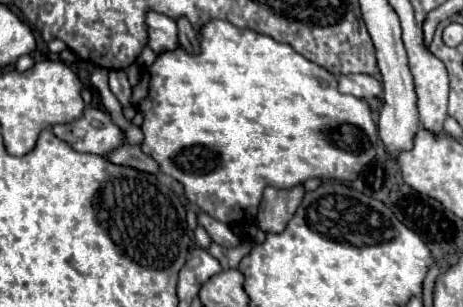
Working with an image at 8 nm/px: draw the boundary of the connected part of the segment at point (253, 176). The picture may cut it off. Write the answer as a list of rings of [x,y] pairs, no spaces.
[[[213,19],[213,21],[205,23],[201,27],[201,31],[197,31],[197,39],[201,39],[197,55],[187,53],[181,45],[173,51],[165,51],[165,53],[157,55],[155,63],[143,71],[141,81],[133,87],[131,105],[139,113],[143,113],[141,131],[145,135],[145,139],[141,143],[141,151],[151,155],[159,163],[159,173],[165,173],[165,175],[173,177],[175,181],[179,181],[183,185],[187,199],[193,205],[197,205],[203,213],[207,213],[213,219],[227,225],[236,225],[241,222],[251,224],[251,218],[255,218],[258,213],[259,201],[261,201],[259,197],[263,195],[263,189],[267,185],[273,185],[277,189],[287,189],[287,187],[293,187],[297,183],[307,181],[309,177],[355,179],[361,173],[361,169],[375,157],[377,129],[375,129],[375,123],[371,119],[371,111],[369,111],[367,103],[353,97],[353,95],[339,93],[335,77],[327,69],[323,69],[323,67],[315,65],[313,61],[301,57],[291,45],[277,43],[271,37],[253,33],[251,29],[239,29],[239,27],[235,27],[223,19]]]

